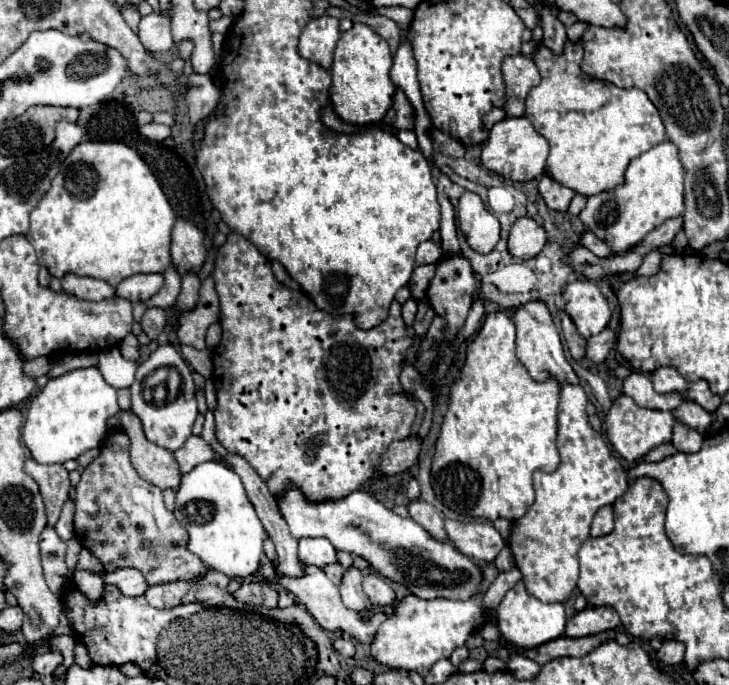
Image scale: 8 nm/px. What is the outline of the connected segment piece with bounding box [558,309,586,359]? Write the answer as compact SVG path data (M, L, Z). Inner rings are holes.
M558 311L558 317L562 321L562 333L564 333L564 341L568 345L568 351L574 359L582 359L584 357L584 347L586 347L586 339L576 331L576 325L572 323L572 319L568 317L566 311Z

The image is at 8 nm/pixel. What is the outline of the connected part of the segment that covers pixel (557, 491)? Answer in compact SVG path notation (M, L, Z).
M564 385L560 393L557 448L560 467L554 473L536 471L536 499L526 515L512 523L510 549L522 573L526 591L542 603L564 603L578 581L578 549L590 537L590 523L598 509L614 505L628 491L628 475L610 445L596 433L586 415L586 393L580 385Z

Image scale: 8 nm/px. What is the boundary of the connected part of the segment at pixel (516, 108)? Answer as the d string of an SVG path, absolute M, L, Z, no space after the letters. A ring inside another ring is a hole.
M522 55L506 57L502 63L502 79L506 85L506 99L502 105L506 117L522 117L526 95L540 83L540 73L534 61Z

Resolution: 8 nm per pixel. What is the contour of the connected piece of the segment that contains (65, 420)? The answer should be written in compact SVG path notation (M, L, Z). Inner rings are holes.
M96 367L74 369L50 379L44 389L32 397L22 439L34 461L44 465L66 463L70 459L78 459L88 449L100 447L108 429L106 419L118 411L116 389L104 381Z

